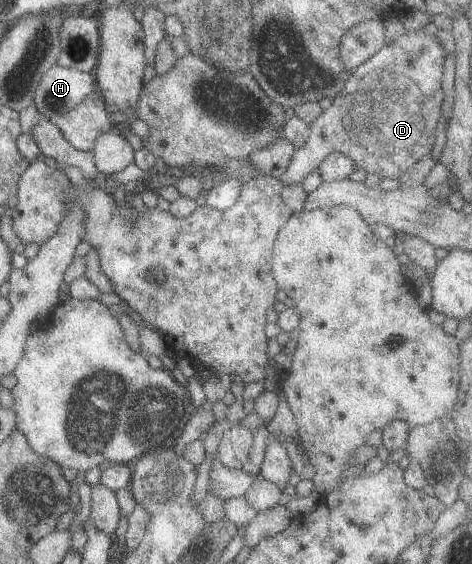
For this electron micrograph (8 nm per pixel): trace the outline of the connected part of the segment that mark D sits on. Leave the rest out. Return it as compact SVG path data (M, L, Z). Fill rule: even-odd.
M409 23L406 30L389 43L382 45L370 58L353 70L344 80L342 90L333 98L332 104L308 124L304 144L295 149L280 176L284 185L298 183L309 172L316 169L331 152L347 156L355 168L362 168L366 174L398 178L416 161L430 153L434 143L434 128L440 117L440 104L443 100L441 89L442 63L446 53L440 42L434 40L433 30Z

